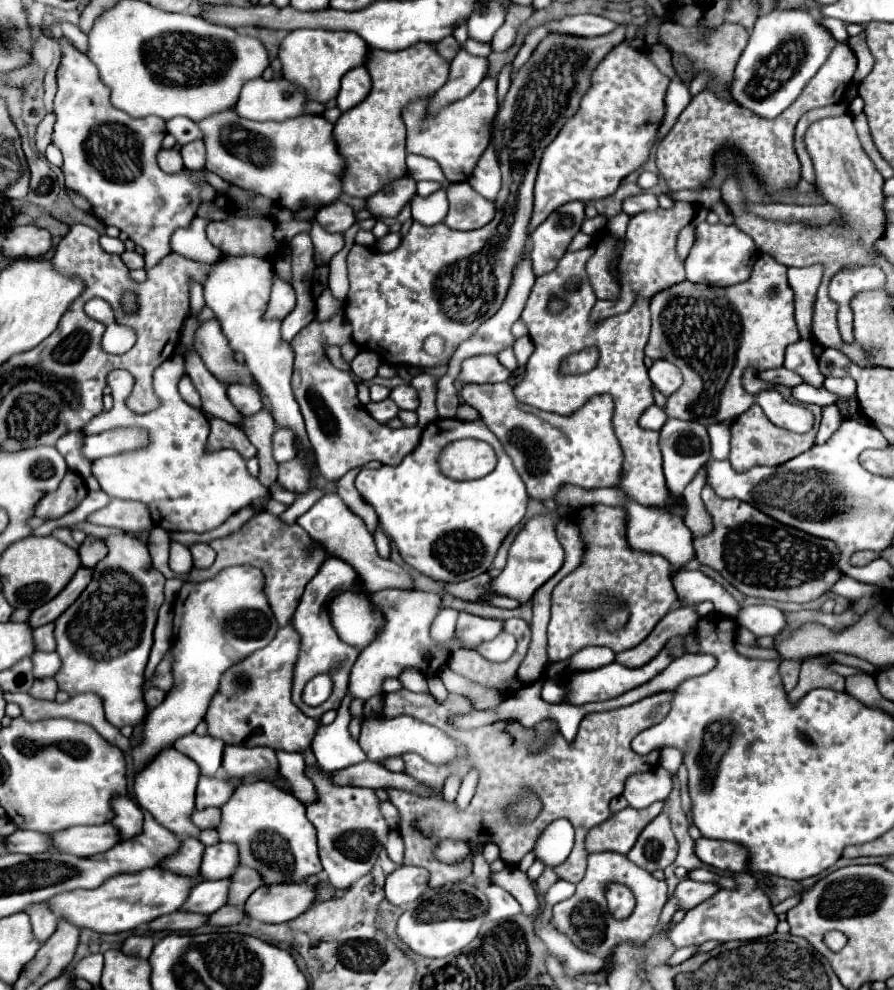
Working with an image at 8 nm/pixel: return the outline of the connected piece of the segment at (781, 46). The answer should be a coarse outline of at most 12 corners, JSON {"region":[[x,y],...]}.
{"region":[[807,10],[761,16],[731,98],[763,118],[797,100],[835,44]]}

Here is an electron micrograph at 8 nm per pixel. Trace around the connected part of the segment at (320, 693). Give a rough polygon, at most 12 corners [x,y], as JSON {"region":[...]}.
{"region":[[329,674],[312,678],[302,699],[318,706],[328,699],[333,682]]}

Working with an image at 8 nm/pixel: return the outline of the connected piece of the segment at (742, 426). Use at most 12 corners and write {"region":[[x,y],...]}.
{"region":[[758,404],[731,422],[731,466],[779,466],[811,449],[804,434],[774,426]]}

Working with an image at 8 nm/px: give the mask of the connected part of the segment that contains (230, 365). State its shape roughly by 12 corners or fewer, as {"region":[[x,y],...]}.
{"region":[[217,320],[201,322],[195,348],[225,384],[259,390],[249,368],[235,360]]}

